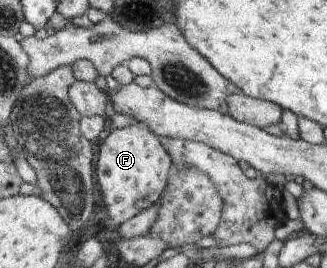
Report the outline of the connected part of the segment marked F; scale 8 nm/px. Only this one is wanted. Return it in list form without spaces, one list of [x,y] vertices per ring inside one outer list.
[[[133,124],[112,130],[105,140],[99,142],[97,149],[99,157],[96,161],[95,175],[109,217],[107,219],[109,225],[102,226],[102,229],[104,235],[111,236],[114,230],[129,218],[157,205],[167,185],[171,157],[150,129],[143,129]]]

